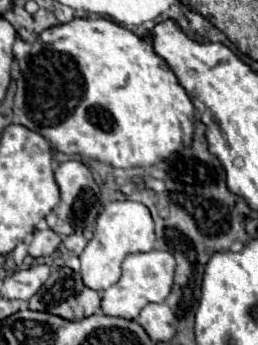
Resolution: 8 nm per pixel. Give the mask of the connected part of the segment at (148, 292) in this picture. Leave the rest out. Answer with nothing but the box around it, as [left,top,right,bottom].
[101,250,175,320]

